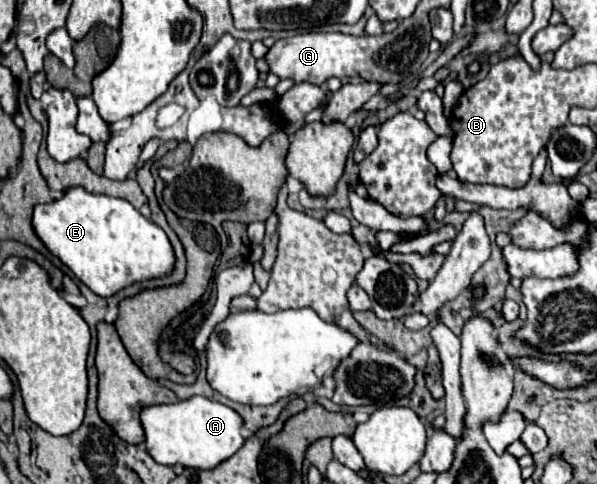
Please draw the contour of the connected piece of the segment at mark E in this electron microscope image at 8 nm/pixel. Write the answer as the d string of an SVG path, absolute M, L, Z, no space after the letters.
M82 186L66 188L62 198L50 204L38 204L32 226L44 246L98 296L112 296L134 282L160 278L174 264L172 246L162 228L144 218L130 202L92 194Z

